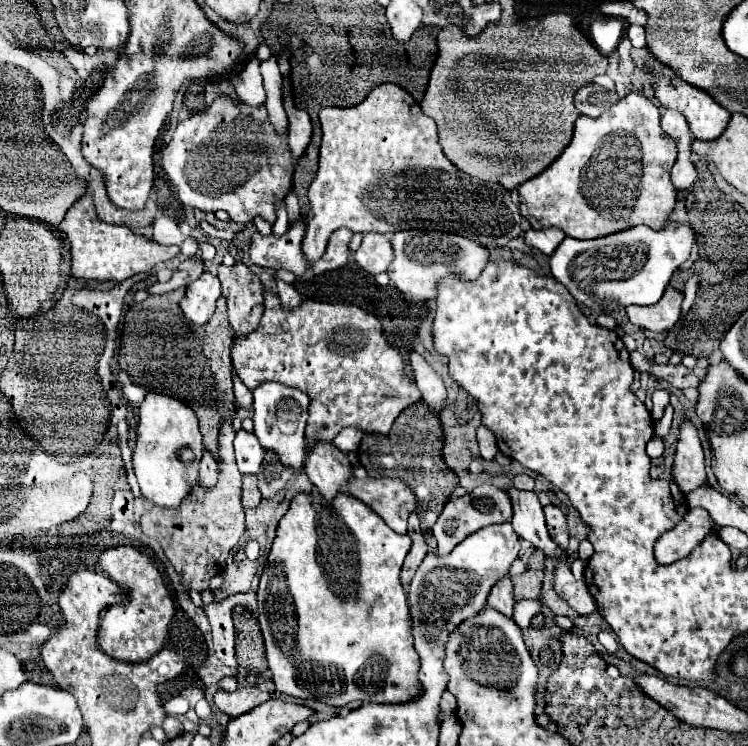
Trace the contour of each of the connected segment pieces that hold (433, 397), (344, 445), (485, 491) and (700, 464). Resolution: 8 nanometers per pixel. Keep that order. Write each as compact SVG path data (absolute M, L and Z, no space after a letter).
M412 353L410 363L412 363L412 369L414 369L416 385L422 391L424 401L430 405L430 409L442 411L444 399L446 399L446 387L444 387L442 379L436 375L432 365L420 353Z
M346 427L346 429L334 439L334 445L336 445L340 451L344 451L344 453L356 451L358 445L360 445L362 435L364 435L364 431L360 431L358 427Z
M480 485L476 487L472 493L464 495L464 497L454 497L446 503L442 515L438 517L436 525L432 527L432 535L438 541L438 555L444 557L448 555L458 543L464 541L464 537L468 537L470 533L476 533L482 527L494 525L494 523L506 523L512 517L512 503L506 491L498 489L496 485Z
M684 419L684 425L680 429L672 479L682 489L682 493L690 493L700 487L708 487L702 445L700 445L694 425L688 419Z

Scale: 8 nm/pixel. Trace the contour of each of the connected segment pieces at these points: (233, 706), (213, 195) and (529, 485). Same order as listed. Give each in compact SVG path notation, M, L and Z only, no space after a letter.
M242 687L234 693L226 693L226 691L218 691L214 695L214 705L228 713L230 717L238 717L238 715L244 715L248 713L250 709L254 709L256 705L264 703L270 699L270 693L266 691L260 691L258 687Z
M218 95L214 103L192 117L178 123L172 141L162 151L162 167L168 173L172 185L178 189L184 205L196 207L202 213L226 211L234 223L246 225L256 217L268 223L276 221L276 203L284 201L290 187L294 187L294 163L288 145L288 133L278 133L268 119L266 105L252 107L230 95Z
M518 473L518 475L514 475L512 485L518 491L532 491L534 489L534 479L530 475L526 475L526 473Z

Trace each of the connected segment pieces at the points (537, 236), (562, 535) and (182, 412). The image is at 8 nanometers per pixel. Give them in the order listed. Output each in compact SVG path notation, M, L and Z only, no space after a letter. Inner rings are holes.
M548 227L548 229L542 229L542 231L528 229L524 233L524 243L532 249L542 251L544 255L552 255L564 237L566 235L560 229L554 229L554 227Z
M548 505L548 507L544 507L544 515L546 515L546 525L548 525L550 537L562 549L566 549L566 545L568 545L568 531L566 531L566 517L564 517L564 513L556 505Z
M148 391L144 401L138 405L140 423L138 423L138 439L136 449L132 451L134 471L140 483L142 497L152 501L154 505L174 509L188 495L190 485L198 481L198 463L202 457L202 435L198 427L198 417L194 411L176 397ZM188 447L194 453L192 461L180 459L180 449Z

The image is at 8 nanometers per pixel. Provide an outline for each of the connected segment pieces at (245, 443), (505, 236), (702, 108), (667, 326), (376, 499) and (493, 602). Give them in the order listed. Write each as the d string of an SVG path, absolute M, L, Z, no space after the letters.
M240 429L234 439L234 451L236 451L236 463L238 469L246 475L256 475L260 471L260 463L264 459L264 449L258 445L258 437L254 433Z
M384 83L384 85L378 85L372 89L372 93L360 103L360 105L354 105L354 107L326 107L320 111L320 123L322 123L322 145L320 145L320 163L318 163L318 173L316 173L316 179L312 181L310 189L308 189L308 199L310 199L310 205L312 205L312 215L308 217L308 225L306 225L306 235L302 239L302 253L308 261L308 265L312 265L312 261L318 261L324 251L326 251L326 243L328 243L328 237L332 235L332 231L341 227L350 229L353 233L368 233L368 231L378 231L378 233L398 233L398 231L404 231L404 229L442 229L446 233L458 233L470 241L476 241L484 247L504 247L510 239L516 239L520 237L522 229L520 229L520 223L522 223L522 215L520 215L520 209L518 205L512 201L512 191L508 191L504 185L496 183L496 181L482 181L482 179L476 179L464 171L460 171L454 163L450 163L446 159L446 155L442 153L442 147L438 145L438 135L436 135L436 129L434 129L434 121L430 117L426 117L418 103L412 99L412 95L408 91L404 91L402 87L394 85L394 83Z
M644 67L642 69L644 75L648 77L648 81L652 83L652 89L654 89L654 95L656 99L660 101L660 105L664 105L666 109L676 109L680 113L684 113L688 125L690 125L690 131L696 139L702 139L702 141L712 141L716 139L728 125L730 121L730 113L726 109L722 109L722 105L718 105L706 91L682 81L682 77L678 75L660 75L660 73L654 73L650 67Z
M668 285L664 297L658 303L650 305L650 307L628 305L626 307L628 319L630 319L630 323L644 327L648 331L654 331L654 333L670 331L676 325L676 321L680 319L682 301L684 301L684 293Z
M352 477L346 491L372 507L392 531L406 533L408 517L416 511L416 495L408 483L396 477Z
M502 577L502 581L498 581L498 585L494 585L494 589L490 589L490 597L488 597L488 607L498 609L500 613L512 617L514 611L514 593L512 593L512 583L510 577Z

